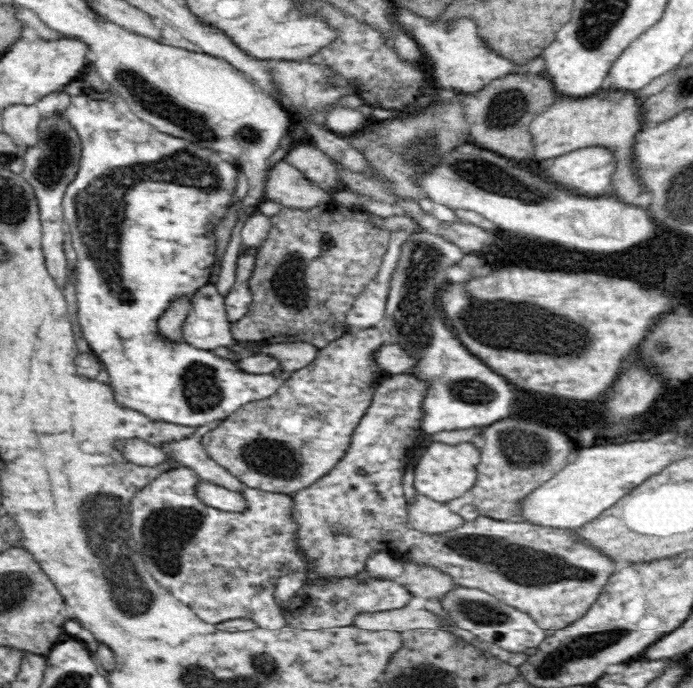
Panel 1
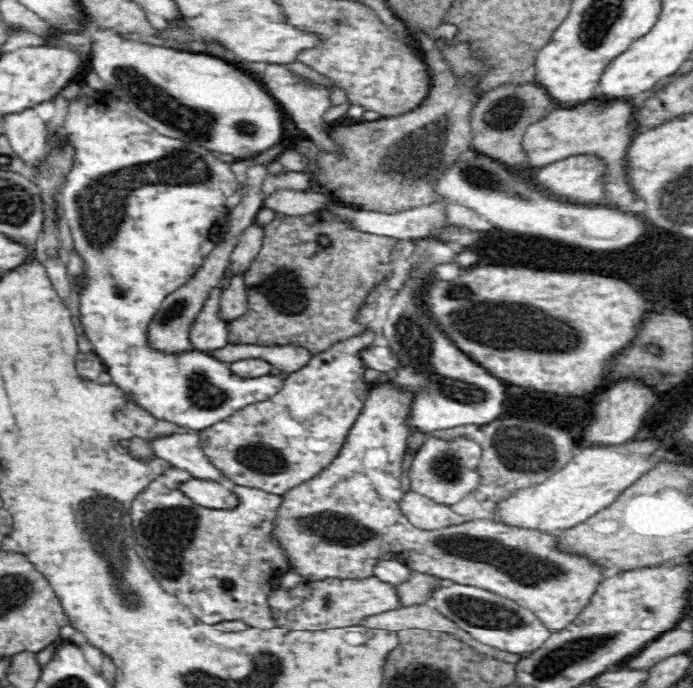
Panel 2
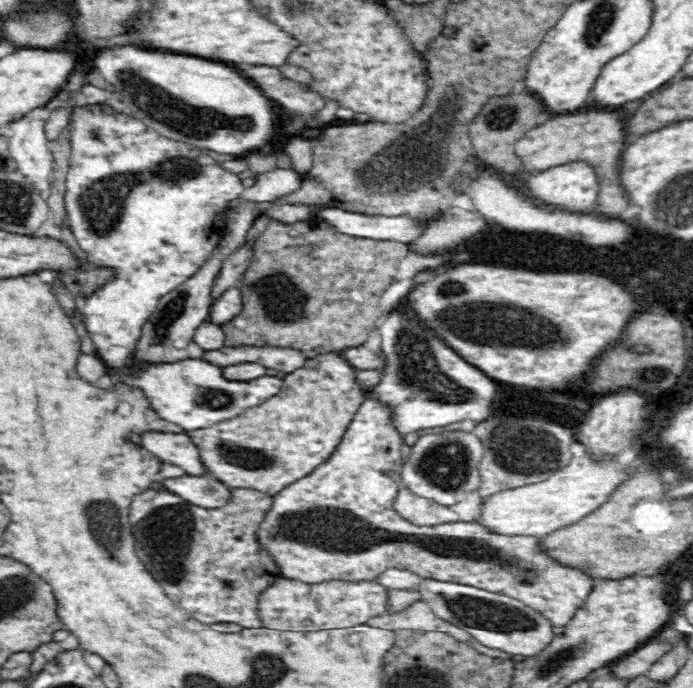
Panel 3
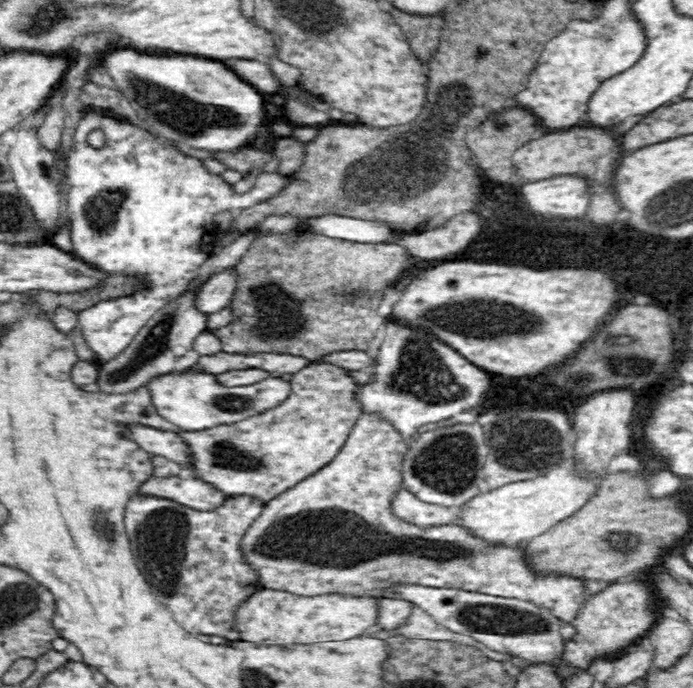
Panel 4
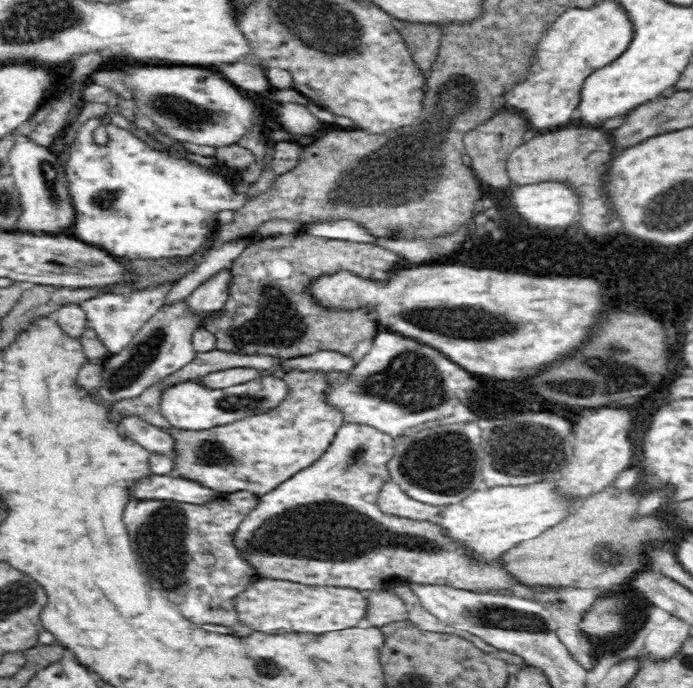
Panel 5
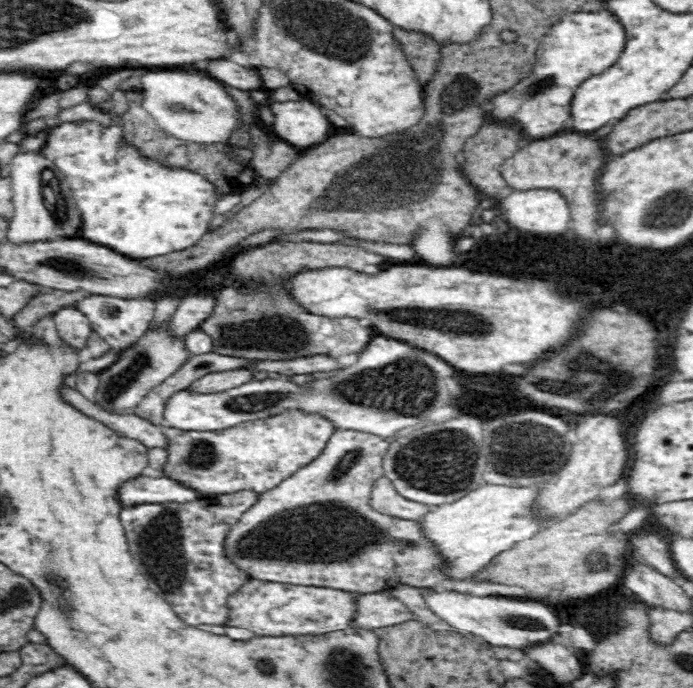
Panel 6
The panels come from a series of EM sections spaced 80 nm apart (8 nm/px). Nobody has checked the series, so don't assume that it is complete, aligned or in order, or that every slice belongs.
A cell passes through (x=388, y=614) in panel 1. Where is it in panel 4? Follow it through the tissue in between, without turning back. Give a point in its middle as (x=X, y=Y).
(x=421, y=627)

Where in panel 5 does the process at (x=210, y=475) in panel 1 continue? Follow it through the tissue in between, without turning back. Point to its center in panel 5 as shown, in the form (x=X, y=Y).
(x=155, y=439)

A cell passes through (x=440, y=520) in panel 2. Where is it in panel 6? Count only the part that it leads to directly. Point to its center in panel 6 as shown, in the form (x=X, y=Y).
(x=384, y=500)

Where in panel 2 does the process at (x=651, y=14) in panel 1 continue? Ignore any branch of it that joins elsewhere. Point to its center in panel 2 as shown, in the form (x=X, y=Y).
(x=602, y=24)

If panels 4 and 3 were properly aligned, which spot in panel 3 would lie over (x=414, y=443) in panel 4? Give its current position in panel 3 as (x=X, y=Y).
(x=407, y=444)

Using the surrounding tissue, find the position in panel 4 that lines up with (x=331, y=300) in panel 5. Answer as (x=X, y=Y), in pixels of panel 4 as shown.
(x=332, y=303)

